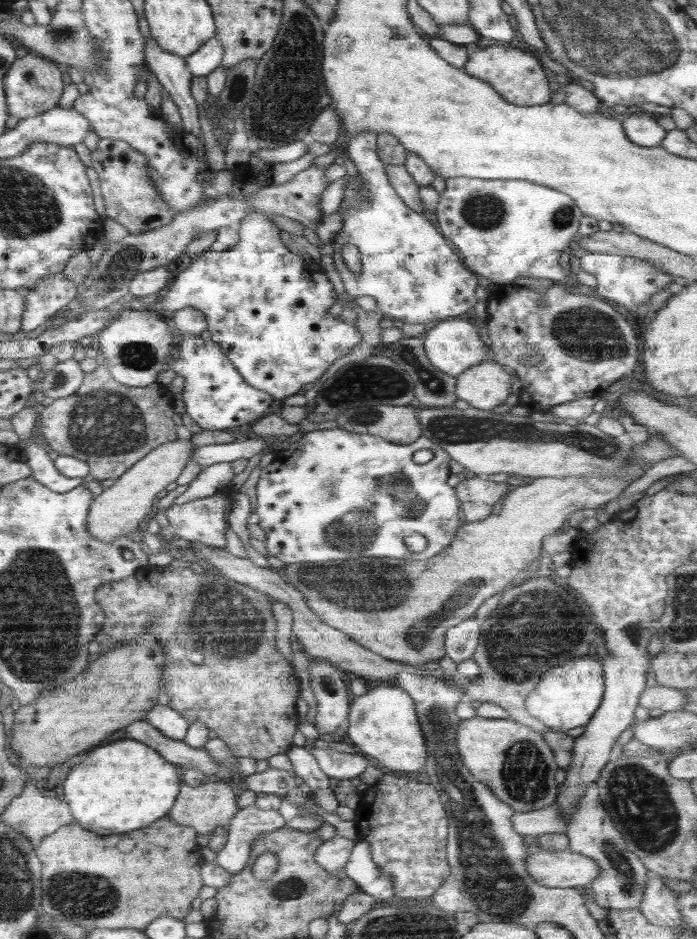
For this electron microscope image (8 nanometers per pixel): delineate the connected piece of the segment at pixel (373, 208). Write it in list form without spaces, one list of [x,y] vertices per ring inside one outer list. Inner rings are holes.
[[[370,129],[360,131],[358,135],[350,139],[350,143],[345,148],[348,158],[356,165],[356,176],[347,174],[345,184],[344,199],[339,206],[345,216],[344,225],[332,241],[334,247],[334,265],[340,273],[340,277],[345,286],[346,292],[354,298],[359,296],[373,296],[376,300],[376,313],[383,314],[383,317],[391,317],[394,320],[402,320],[406,327],[410,324],[424,323],[434,320],[457,317],[464,312],[473,310],[478,298],[475,290],[479,287],[479,276],[475,276],[463,264],[452,248],[446,243],[441,233],[430,224],[426,217],[412,211],[398,197],[386,176],[386,168],[378,158],[377,153],[378,134]],[[367,188],[367,196],[358,203],[357,190]],[[344,244],[354,244],[362,258],[362,275],[353,274],[343,262],[342,246]]]

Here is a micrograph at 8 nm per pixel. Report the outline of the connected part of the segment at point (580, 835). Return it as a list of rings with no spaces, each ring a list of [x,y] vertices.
[[[595,783],[586,789],[586,793],[575,804],[575,810],[569,816],[565,834],[569,838],[569,849],[572,852],[589,856],[602,869],[602,874],[587,887],[598,906],[616,910],[640,908],[642,895],[644,895],[644,883],[648,879],[646,875],[649,871],[638,856],[627,850],[622,835],[617,828],[614,828],[604,803],[598,797],[598,785]]]

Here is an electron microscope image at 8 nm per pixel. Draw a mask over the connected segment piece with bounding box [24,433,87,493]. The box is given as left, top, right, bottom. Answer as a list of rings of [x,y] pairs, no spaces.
[[[33,433],[28,437],[24,457],[32,470],[30,478],[34,478],[36,481],[46,485],[46,488],[55,493],[71,491],[76,486],[83,486],[87,480],[85,478],[67,478],[56,470],[37,433]]]

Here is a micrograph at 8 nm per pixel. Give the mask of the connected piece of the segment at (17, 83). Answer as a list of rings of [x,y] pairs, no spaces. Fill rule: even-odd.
[[[29,51],[27,55],[18,58],[5,76],[5,92],[8,95],[10,115],[20,119],[28,118],[54,108],[58,105],[64,82],[62,81],[63,67],[56,62]],[[28,84],[38,84],[38,87],[28,87]]]

